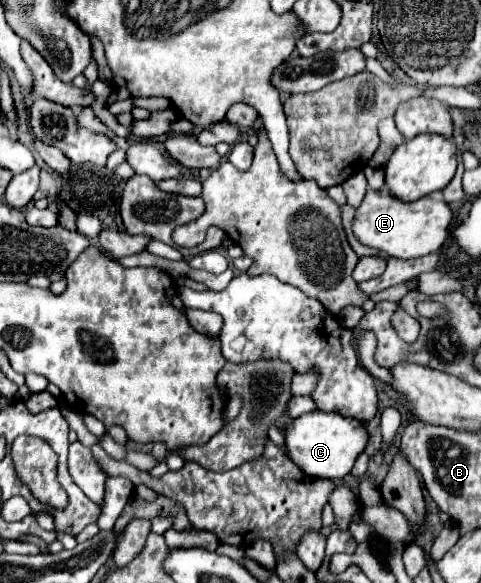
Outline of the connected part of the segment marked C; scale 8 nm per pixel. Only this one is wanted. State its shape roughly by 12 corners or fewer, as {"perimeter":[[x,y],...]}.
{"perimeter":[[314,410],[284,430],[308,476],[340,480],[368,444],[358,420]]}

